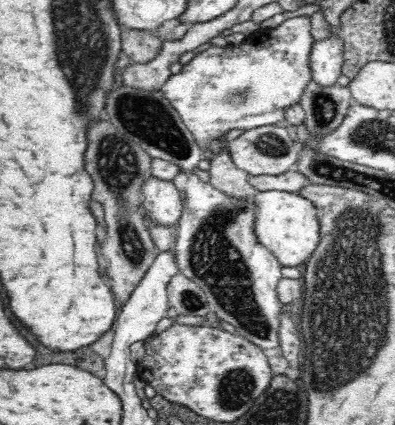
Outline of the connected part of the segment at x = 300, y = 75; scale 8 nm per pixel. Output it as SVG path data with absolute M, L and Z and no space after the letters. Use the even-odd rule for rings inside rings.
M309 16L290 18L278 27L250 33L241 44L226 47L214 45L200 52L188 64L182 66L178 74L171 74L167 78L161 89L162 95L180 113L183 123L194 135L196 143L204 149L205 158L210 160L213 155L209 150L212 139L236 128L246 130L276 125L283 121L286 109L299 102L308 82L313 79L310 51L314 41Z

